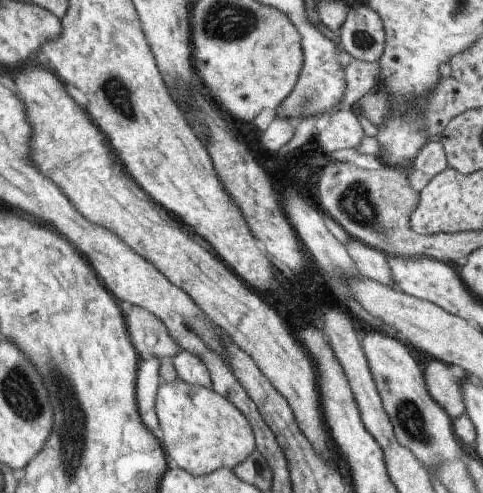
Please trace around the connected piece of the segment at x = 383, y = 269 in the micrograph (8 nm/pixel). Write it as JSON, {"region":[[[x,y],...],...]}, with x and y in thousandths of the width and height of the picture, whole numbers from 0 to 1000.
{"region":[[[725,485],[714,497],[716,513],[725,519],[725,527],[733,531],[737,546],[758,564],[818,584],[812,572],[812,556],[807,556],[807,540],[799,531],[799,515],[774,503],[754,499],[754,495]]]}

